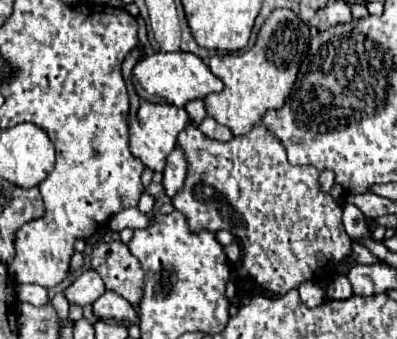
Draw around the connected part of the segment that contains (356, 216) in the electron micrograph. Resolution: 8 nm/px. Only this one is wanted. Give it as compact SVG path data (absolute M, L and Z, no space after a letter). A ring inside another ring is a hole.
M345 204L343 208L343 224L345 224L345 232L353 238L353 240L361 240L361 238L371 238L371 232L367 228L365 216L363 212L353 206L353 204Z

